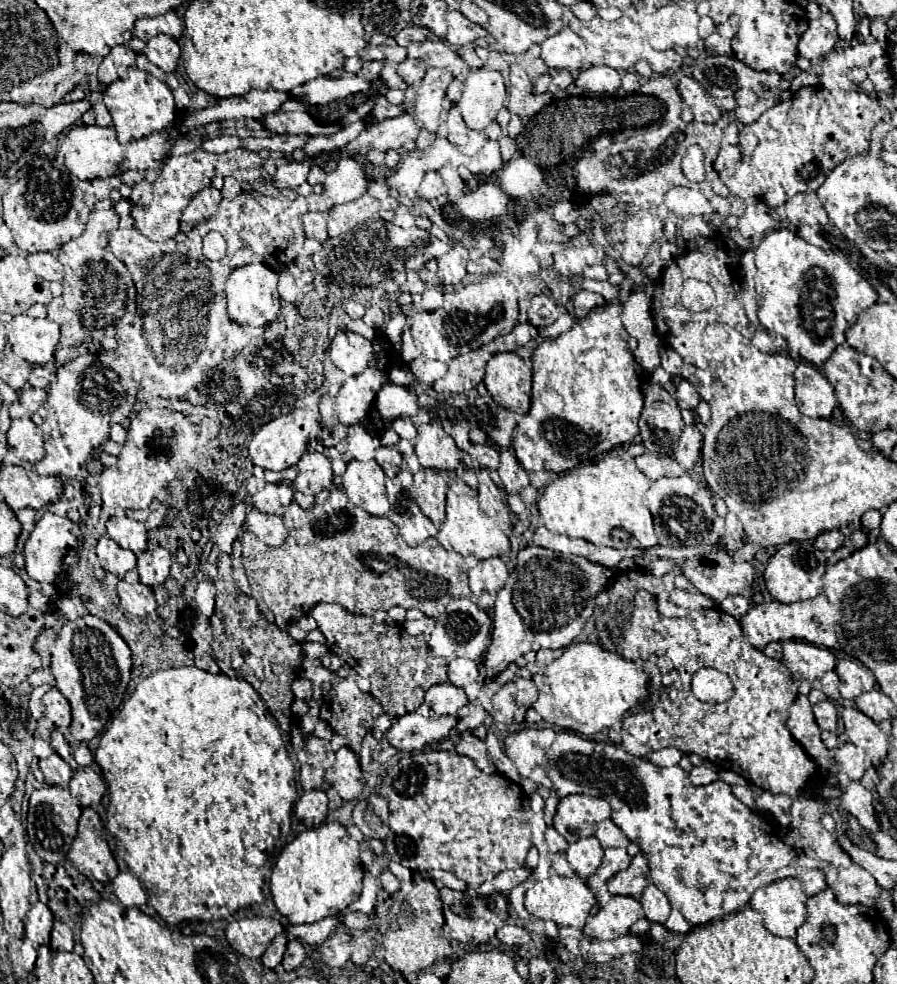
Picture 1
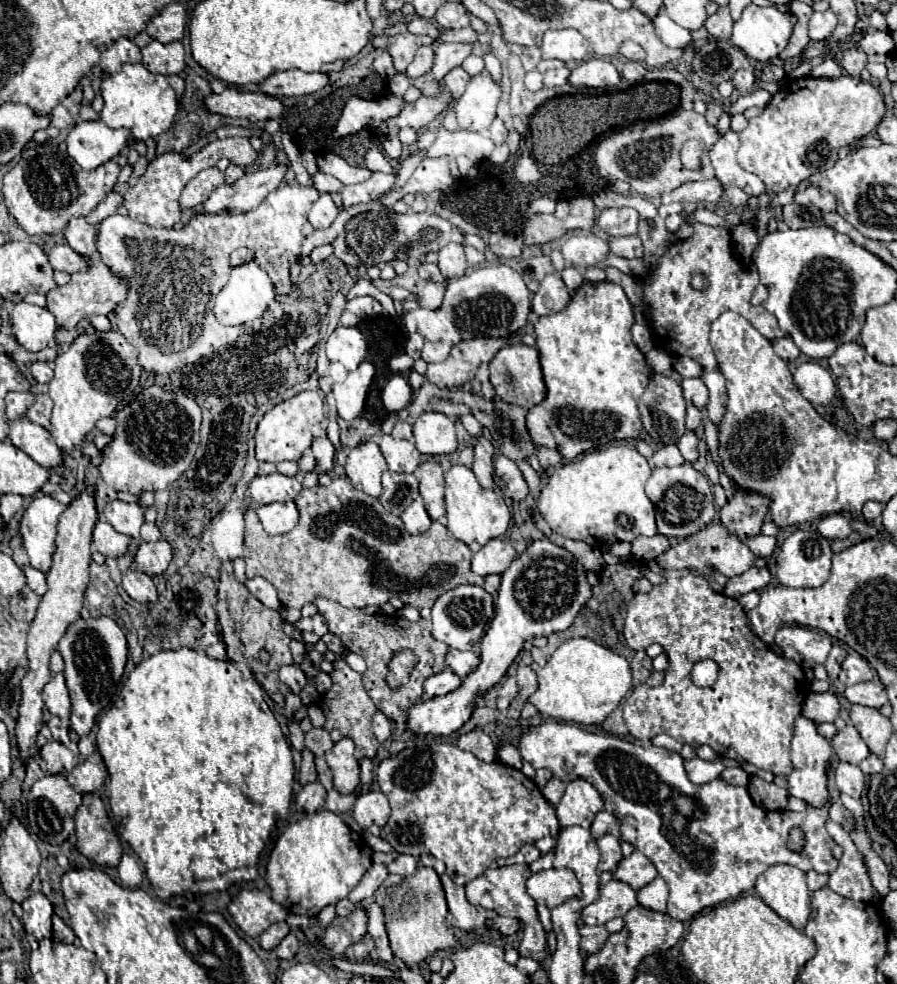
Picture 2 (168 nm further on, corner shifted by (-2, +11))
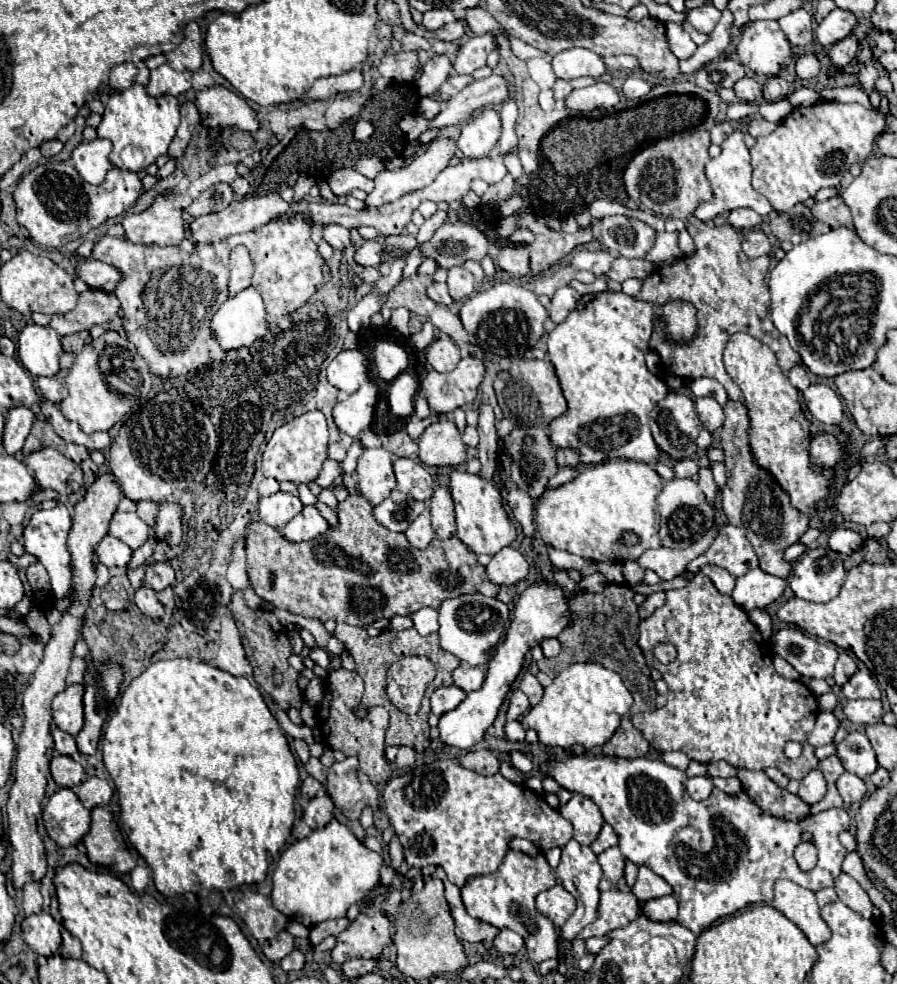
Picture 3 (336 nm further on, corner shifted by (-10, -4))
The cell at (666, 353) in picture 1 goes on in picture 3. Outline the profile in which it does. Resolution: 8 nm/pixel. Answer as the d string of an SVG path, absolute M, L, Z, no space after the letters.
M698 378L698 380L694 380L692 382L692 392L694 392L694 396L696 398L700 398L700 396L712 396L714 400L718 400L718 404L726 404L726 400L728 400L728 394L726 394L726 390L722 388L722 384L718 384L718 380L714 380L714 378Z

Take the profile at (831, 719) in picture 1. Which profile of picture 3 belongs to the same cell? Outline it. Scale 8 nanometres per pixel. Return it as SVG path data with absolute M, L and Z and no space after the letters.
M820 710L818 718L816 718L816 726L810 732L808 740L812 746L824 746L830 744L834 740L834 734L838 730L838 718L832 712L824 712Z

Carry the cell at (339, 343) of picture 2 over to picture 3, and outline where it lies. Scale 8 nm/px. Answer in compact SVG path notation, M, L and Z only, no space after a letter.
M342 350L328 364L328 382L340 390L340 402L347 400L366 380L366 358L360 350Z

